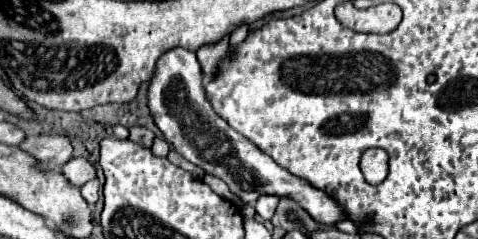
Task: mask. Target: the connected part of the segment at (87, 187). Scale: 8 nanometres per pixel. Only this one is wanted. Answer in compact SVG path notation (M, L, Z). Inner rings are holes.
M93 179L93 181L85 183L85 185L81 187L81 195L83 195L83 199L85 199L89 205L95 205L97 199L99 199L99 181Z

